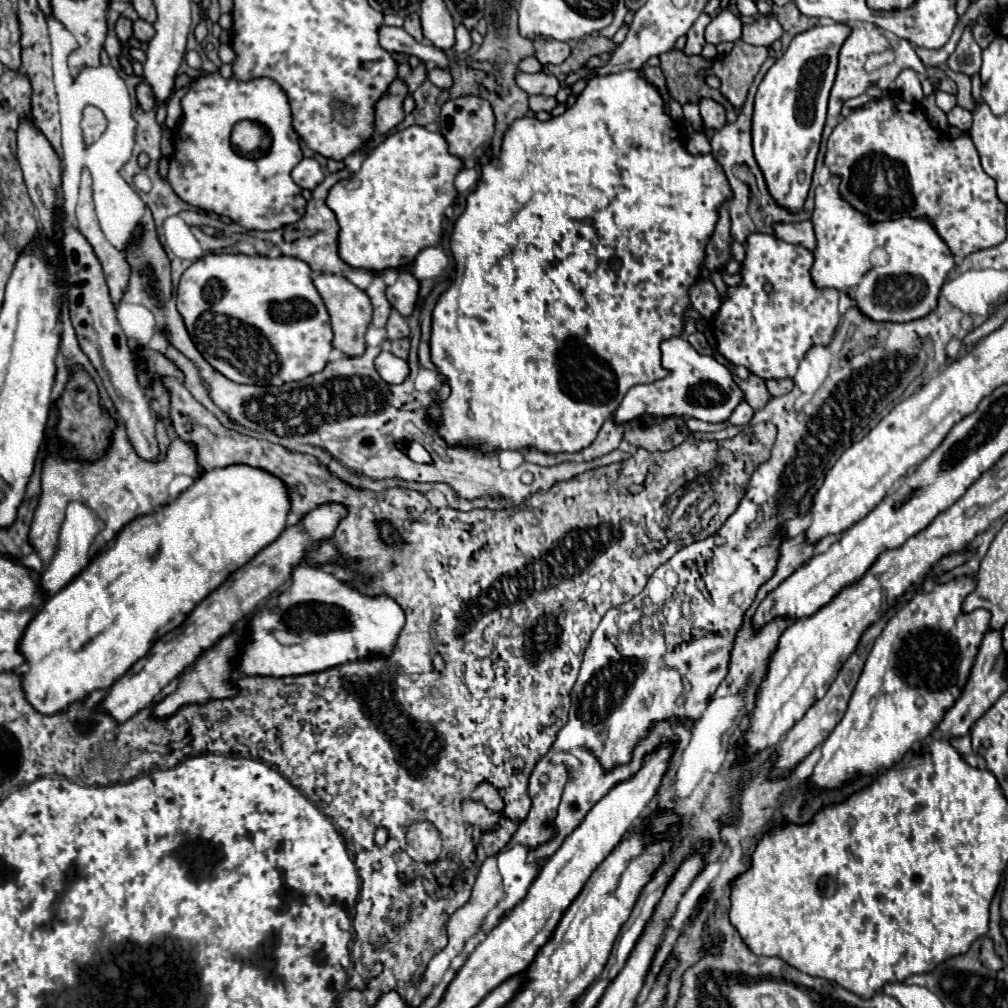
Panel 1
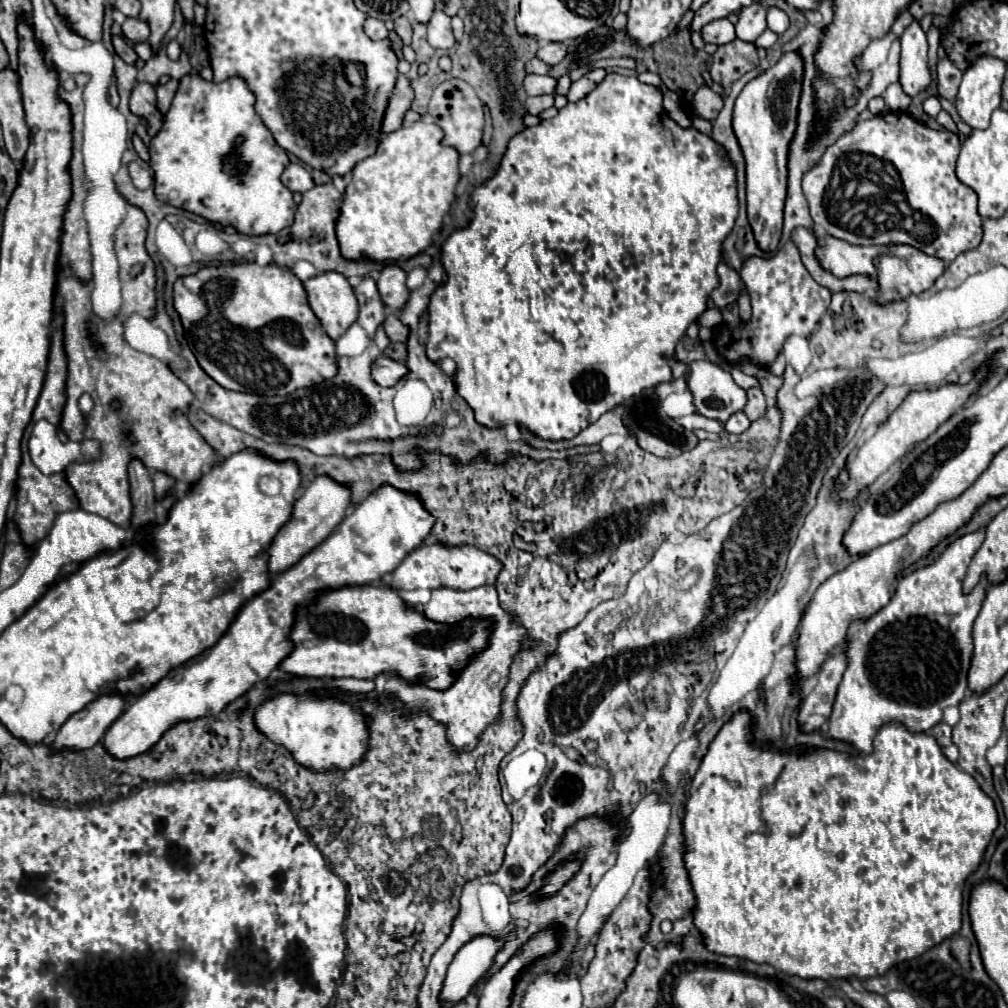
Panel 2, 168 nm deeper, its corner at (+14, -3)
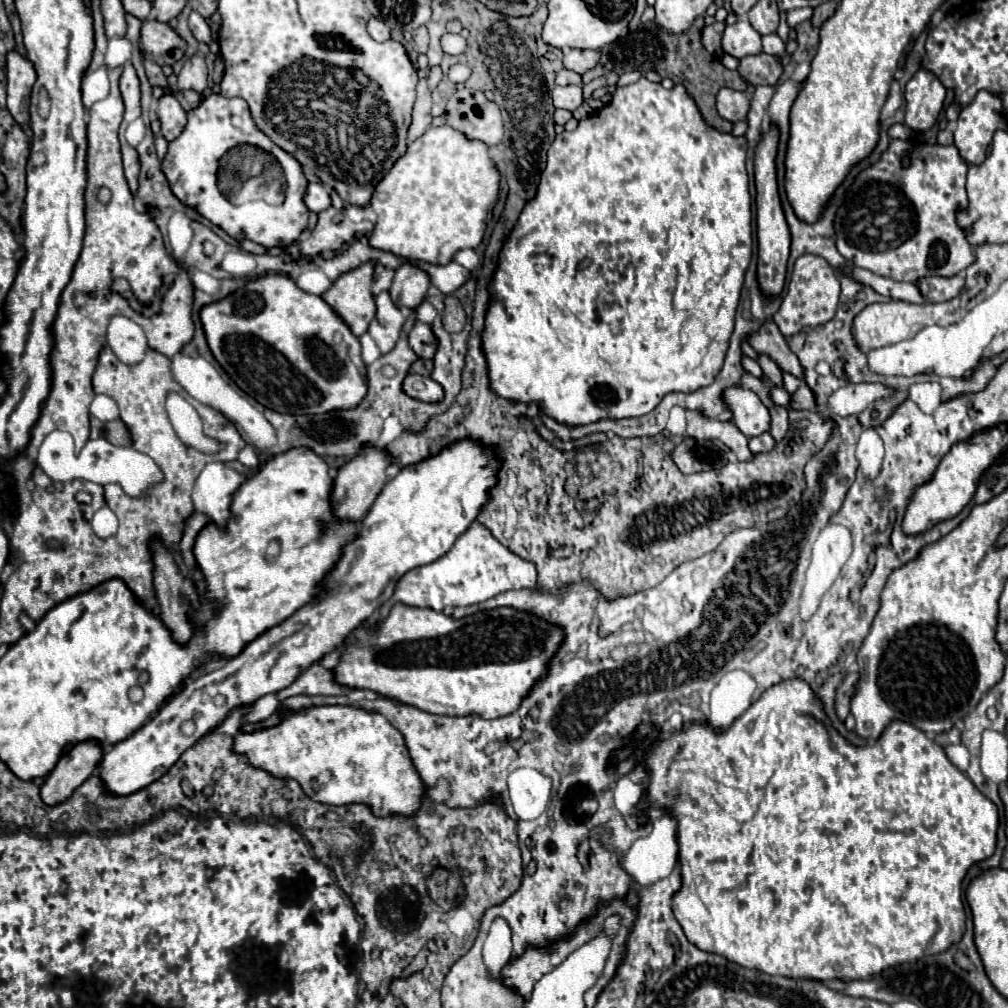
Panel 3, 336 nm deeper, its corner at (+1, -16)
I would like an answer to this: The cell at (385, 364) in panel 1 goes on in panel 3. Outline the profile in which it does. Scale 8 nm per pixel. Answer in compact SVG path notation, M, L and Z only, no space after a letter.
M409 374L405 378L405 384L403 384L405 392L421 402L441 402L443 400L443 388L441 384L437 384L433 378L429 376L419 376L419 374Z

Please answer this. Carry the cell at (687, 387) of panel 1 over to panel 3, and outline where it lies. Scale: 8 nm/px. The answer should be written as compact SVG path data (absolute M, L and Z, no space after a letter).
M741 386L727 388L725 402L729 404L729 410L733 412L731 420L747 438L755 438L769 432L771 428L769 410L765 408L765 404L759 400L755 392Z

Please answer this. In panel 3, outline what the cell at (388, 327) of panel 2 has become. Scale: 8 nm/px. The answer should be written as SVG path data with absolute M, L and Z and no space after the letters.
M417 322L409 334L409 344L419 358L433 358L437 352L437 338L431 330L431 324Z

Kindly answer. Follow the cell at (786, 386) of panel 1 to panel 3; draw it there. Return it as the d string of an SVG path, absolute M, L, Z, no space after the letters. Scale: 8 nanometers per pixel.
M801 382L799 390L793 394L791 408L795 408L795 410L811 410L811 412L815 412L815 410L817 410L815 394L813 394L813 390L811 390L805 382Z

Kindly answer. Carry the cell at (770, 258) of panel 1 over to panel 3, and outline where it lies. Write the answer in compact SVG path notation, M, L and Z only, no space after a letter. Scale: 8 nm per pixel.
M805 254L795 262L795 270L791 274L787 296L783 298L783 304L779 312L773 316L775 324L779 326L783 336L793 336L805 326L821 326L825 320L833 318L833 312L837 310L837 296L839 296L839 276L835 270L827 264L825 258L815 254Z

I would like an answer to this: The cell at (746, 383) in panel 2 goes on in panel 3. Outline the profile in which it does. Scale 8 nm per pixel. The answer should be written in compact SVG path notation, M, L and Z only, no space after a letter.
M771 386L771 398L773 398L773 402L775 404L779 404L779 406L789 406L789 402L791 402L791 394L785 390L785 388L777 388L777 386Z

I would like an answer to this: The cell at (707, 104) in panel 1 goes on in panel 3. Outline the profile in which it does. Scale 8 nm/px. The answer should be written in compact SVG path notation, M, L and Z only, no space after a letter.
M721 88L717 94L717 112L729 120L729 122L739 122L747 116L751 108L751 98L747 92L733 90L733 88Z

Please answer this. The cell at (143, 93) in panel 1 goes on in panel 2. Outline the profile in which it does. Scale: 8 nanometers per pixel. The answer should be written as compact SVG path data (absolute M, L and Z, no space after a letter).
M138 83L130 95L130 111L148 119L147 132L154 137L161 129L164 115L156 109L156 93L148 83Z

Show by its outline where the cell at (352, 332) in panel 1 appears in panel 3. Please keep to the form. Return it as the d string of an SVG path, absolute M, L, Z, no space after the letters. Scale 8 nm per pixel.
M369 260L355 270L341 274L321 296L351 328L355 336L367 332L375 318L375 300L371 292L375 262Z

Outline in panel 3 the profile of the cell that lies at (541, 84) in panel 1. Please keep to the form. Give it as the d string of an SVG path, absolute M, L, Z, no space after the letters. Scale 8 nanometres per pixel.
M555 86L553 104L555 104L555 108L565 108L571 112L577 110L583 104L581 88L579 86Z

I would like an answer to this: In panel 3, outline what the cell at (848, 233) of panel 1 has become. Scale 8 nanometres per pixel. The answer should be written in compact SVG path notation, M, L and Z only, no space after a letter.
M927 276L925 280L919 280L919 288L923 296L929 302L947 302L953 300L955 296L961 294L965 286L963 276L953 276L953 278L943 278L943 276Z

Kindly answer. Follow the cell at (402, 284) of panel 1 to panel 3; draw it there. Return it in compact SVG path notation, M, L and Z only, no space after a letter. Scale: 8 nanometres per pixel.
M405 262L395 270L389 294L399 308L417 308L425 300L429 284L427 272L411 262Z

